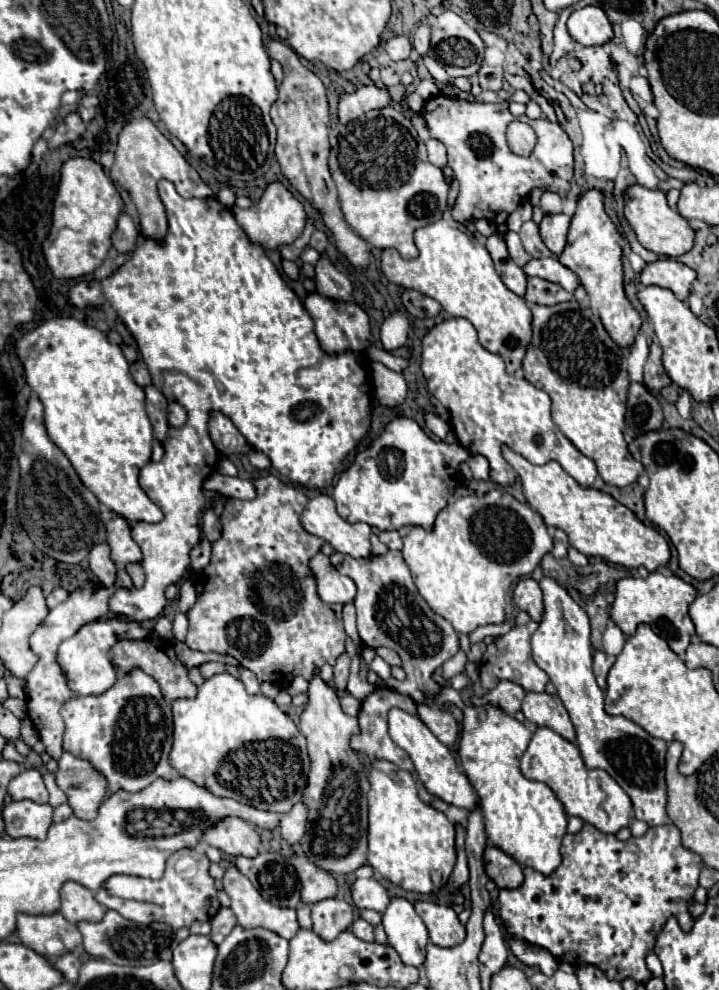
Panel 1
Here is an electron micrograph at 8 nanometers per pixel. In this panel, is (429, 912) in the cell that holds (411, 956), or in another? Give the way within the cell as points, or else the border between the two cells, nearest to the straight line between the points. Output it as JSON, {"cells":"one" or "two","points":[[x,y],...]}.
{"cells":"two","points":[[414,903],[415,909],[417,910],[419,917],[421,917],[423,923],[425,924],[425,927],[427,927],[430,942]]}

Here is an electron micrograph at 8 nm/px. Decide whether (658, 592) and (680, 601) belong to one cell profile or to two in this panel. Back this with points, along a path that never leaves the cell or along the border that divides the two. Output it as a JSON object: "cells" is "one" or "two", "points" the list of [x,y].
{"cells":"one","points":[[668,601]]}

